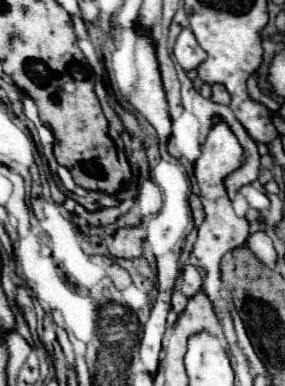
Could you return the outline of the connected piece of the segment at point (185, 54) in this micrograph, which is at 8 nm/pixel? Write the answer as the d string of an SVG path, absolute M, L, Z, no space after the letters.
M183 28L175 42L175 58L183 70L193 70L205 60L205 52L195 40L195 34L189 28Z

